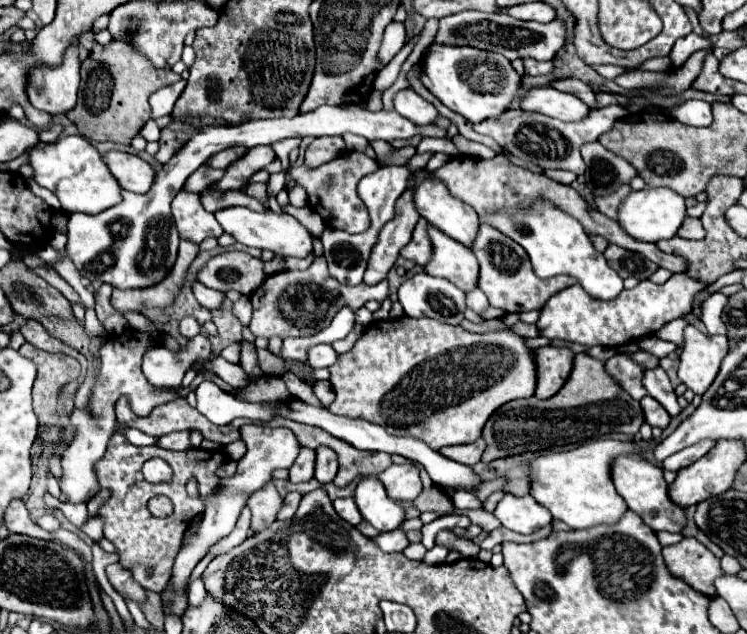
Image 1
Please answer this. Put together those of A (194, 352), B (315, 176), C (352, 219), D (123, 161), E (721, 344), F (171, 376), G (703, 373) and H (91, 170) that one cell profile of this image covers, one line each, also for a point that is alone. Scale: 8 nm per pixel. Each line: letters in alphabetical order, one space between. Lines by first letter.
A F
B C
D
E G
H

